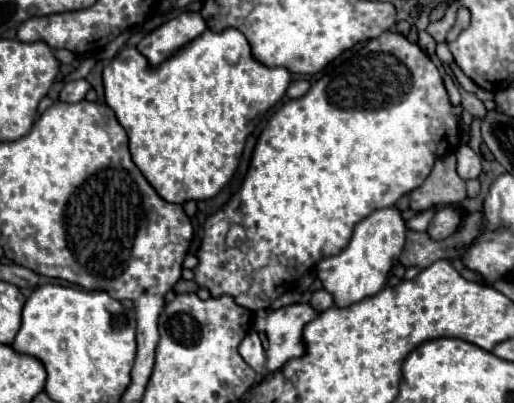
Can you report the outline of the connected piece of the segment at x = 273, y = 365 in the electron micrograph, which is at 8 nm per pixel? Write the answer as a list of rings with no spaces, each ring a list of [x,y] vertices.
[[[288,305],[278,311],[256,311],[254,327],[266,331],[268,335],[268,361],[266,371],[280,371],[290,359],[302,357],[306,353],[306,343],[302,339],[304,325],[316,317],[310,305]]]

